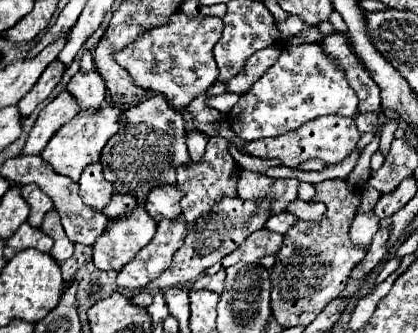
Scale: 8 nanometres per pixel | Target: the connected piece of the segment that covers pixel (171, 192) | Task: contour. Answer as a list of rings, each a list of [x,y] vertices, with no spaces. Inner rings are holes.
[[[161,186],[149,192],[145,200],[145,210],[155,222],[161,222],[165,218],[179,218],[181,216],[179,200],[181,192],[177,190],[177,186]]]

